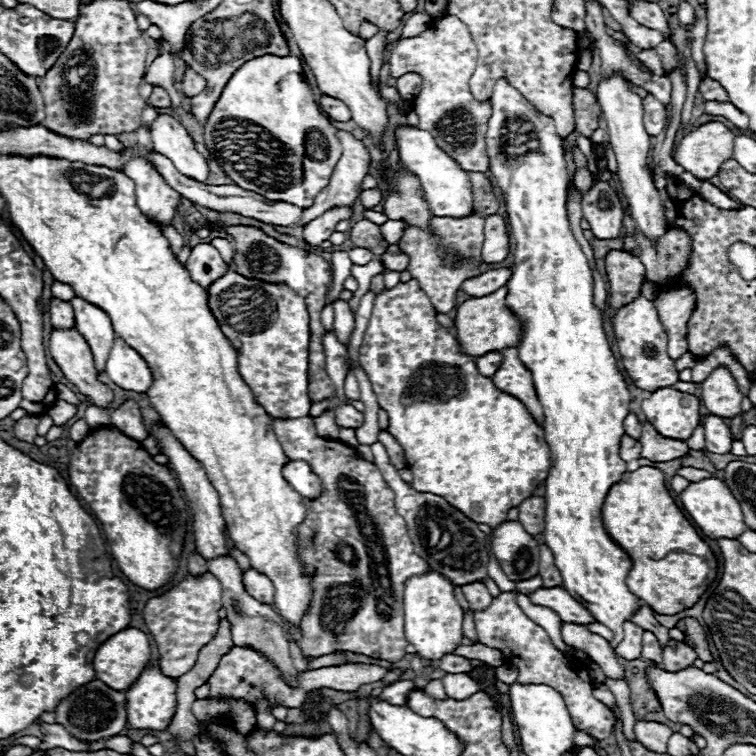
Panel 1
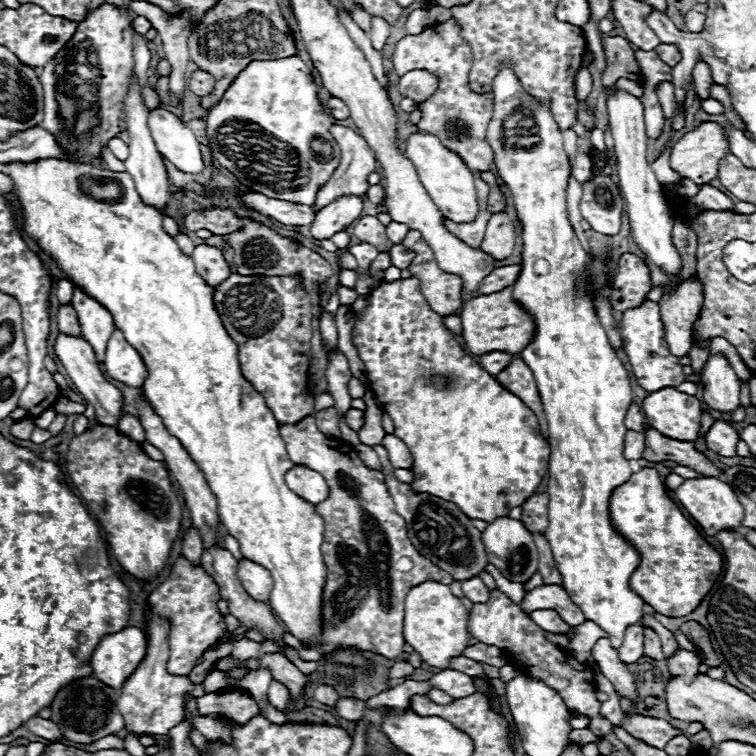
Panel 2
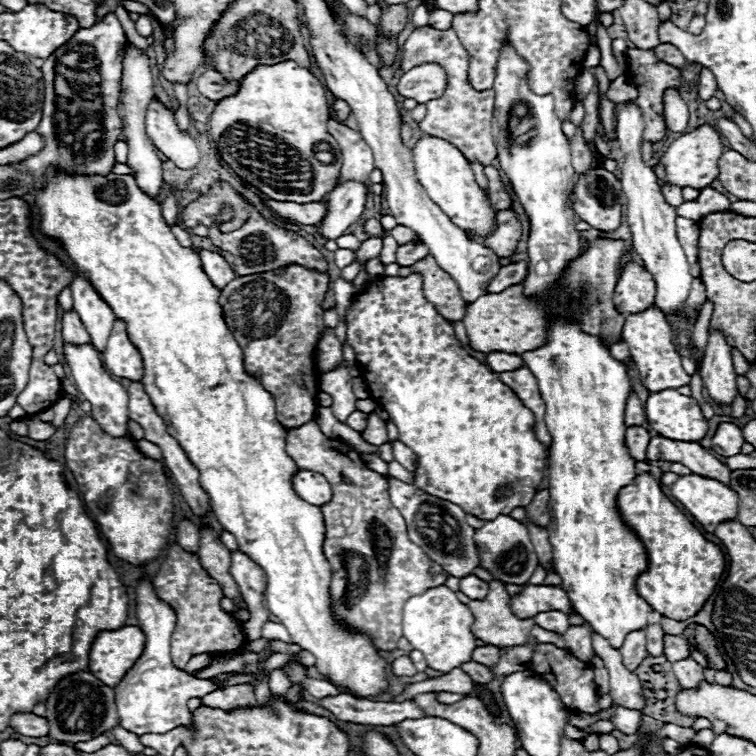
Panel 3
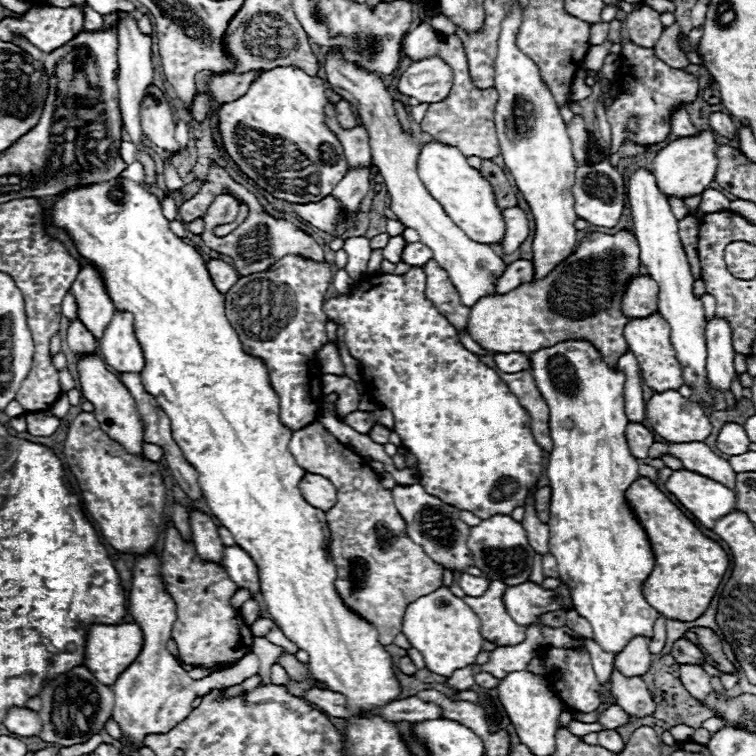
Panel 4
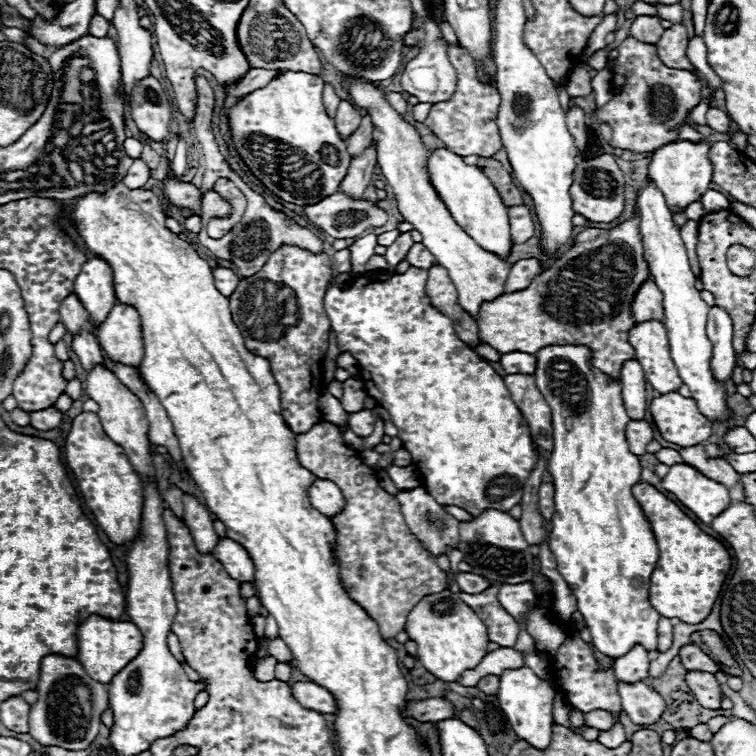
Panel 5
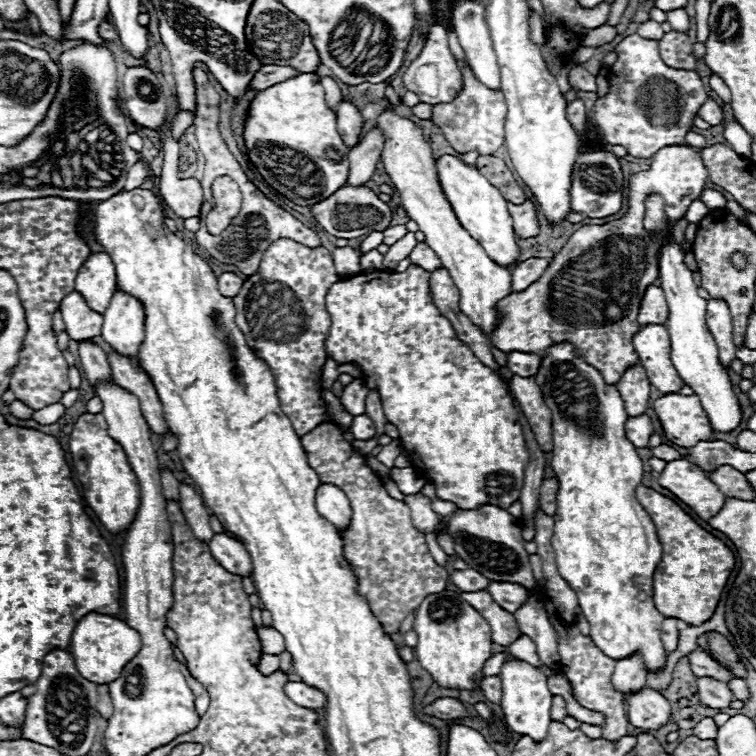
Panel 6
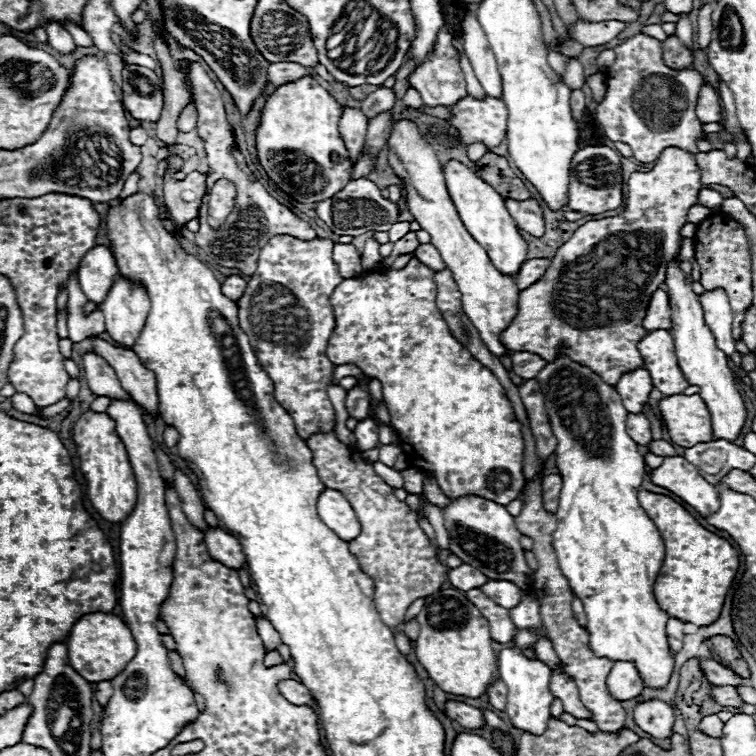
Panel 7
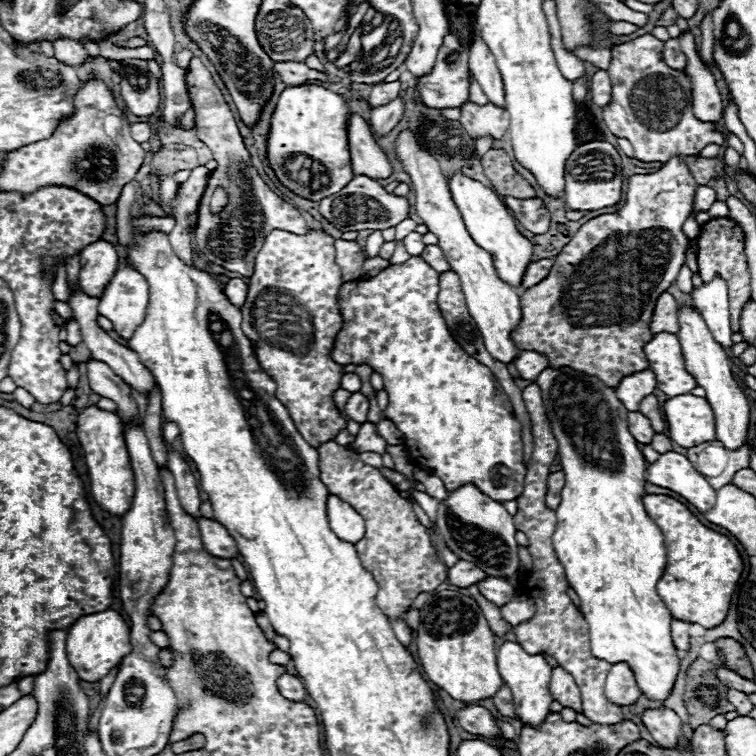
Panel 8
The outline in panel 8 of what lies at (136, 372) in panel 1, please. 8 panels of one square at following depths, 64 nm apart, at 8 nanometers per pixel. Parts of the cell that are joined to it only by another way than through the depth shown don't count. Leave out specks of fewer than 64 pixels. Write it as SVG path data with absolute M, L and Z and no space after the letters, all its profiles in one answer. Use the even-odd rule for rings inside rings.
M126 262L118 264L116 274L112 276L110 284L100 298L98 312L104 314L110 322L114 332L130 340L136 328L144 322L148 308L148 282L146 278L126 266Z

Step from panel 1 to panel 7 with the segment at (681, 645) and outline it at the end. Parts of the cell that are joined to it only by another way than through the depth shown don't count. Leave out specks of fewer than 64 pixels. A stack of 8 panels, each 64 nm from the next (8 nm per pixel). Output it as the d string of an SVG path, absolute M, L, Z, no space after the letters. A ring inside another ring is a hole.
M710 684L710 696L712 696L712 700L716 700L716 704L734 706L734 708L740 708L740 704L742 704L742 698L738 696L734 686L714 686L714 684Z

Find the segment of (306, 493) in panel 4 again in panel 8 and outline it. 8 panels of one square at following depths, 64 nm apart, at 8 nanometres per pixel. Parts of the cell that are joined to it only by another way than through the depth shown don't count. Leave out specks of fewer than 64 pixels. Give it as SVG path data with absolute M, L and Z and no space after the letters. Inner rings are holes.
M328 494L326 516L328 516L328 524L330 524L332 532L336 532L336 536L340 540L354 544L364 536L362 516L348 502L340 500L338 496Z

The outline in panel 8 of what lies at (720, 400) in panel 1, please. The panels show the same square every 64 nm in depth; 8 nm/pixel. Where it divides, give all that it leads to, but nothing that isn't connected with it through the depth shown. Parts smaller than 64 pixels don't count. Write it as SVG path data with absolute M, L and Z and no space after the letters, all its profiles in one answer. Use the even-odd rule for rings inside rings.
M714 278L710 284L692 292L696 308L702 312L706 326L710 328L714 340L722 348L732 348L730 312L728 312L728 286L722 278Z

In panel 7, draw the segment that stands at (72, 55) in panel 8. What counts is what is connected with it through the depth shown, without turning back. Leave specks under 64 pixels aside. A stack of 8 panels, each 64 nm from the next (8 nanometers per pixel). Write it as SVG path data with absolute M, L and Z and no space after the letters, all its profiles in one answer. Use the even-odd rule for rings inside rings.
M46 22L42 26L48 34L48 42L52 44L52 48L56 48L58 52L64 52L64 54L70 54L74 50L76 44L74 44L72 36L58 22Z

